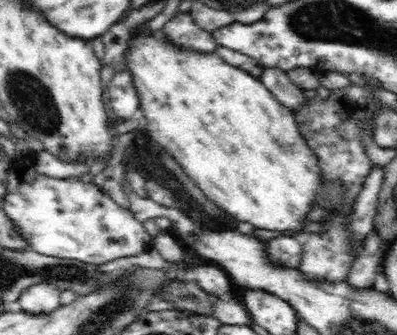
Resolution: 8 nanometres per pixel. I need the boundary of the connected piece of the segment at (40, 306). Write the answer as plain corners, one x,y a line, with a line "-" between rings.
38,283
22,291
18,302
22,312
31,314
50,314
58,308
60,300
60,287
52,283

